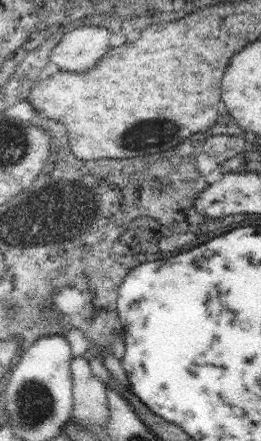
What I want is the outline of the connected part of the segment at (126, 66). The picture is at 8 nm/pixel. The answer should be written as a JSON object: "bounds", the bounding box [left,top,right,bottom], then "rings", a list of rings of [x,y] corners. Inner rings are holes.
{"bounds":[27,26,220,160],"rings":[[[168,26],[164,28],[146,28],[142,38],[132,44],[132,46],[120,46],[112,48],[108,54],[86,72],[74,72],[62,70],[54,73],[53,76],[36,83],[27,98],[29,104],[40,114],[51,120],[56,120],[67,128],[70,134],[70,148],[74,154],[82,160],[92,160],[92,158],[132,158],[132,154],[156,154],[156,152],[166,152],[169,148],[177,147],[186,138],[196,136],[205,132],[208,128],[214,127],[218,120],[218,104],[220,104],[220,86],[218,86],[218,76],[214,76],[214,88],[206,88],[206,84],[200,82],[200,76],[188,76],[188,82],[194,82],[194,88],[198,88],[198,100],[194,98],[190,104],[194,106],[196,112],[196,122],[186,122],[184,118],[184,74],[182,70],[178,72],[178,66],[134,66],[134,54],[136,46],[144,48],[146,42],[160,42],[168,34]],[[168,122],[174,126],[174,130],[166,130]]]}

